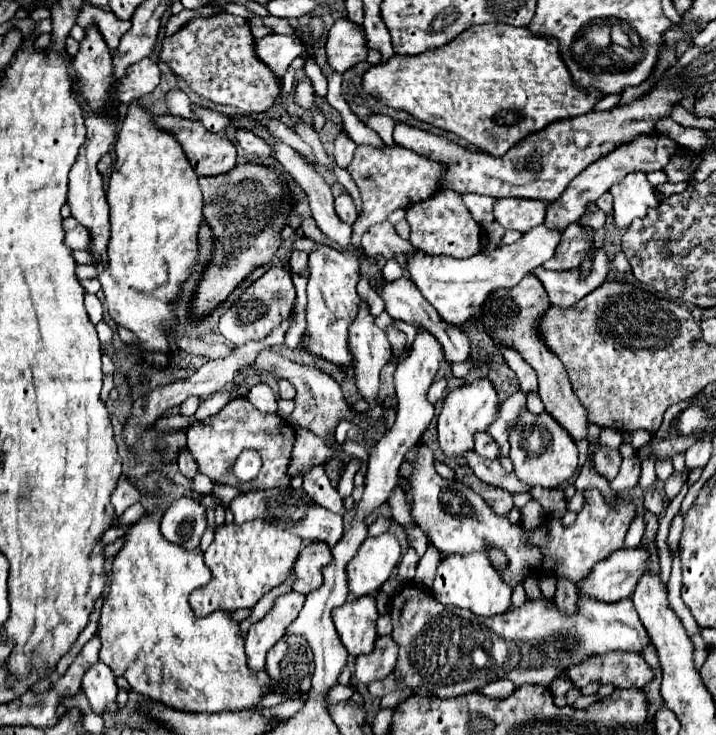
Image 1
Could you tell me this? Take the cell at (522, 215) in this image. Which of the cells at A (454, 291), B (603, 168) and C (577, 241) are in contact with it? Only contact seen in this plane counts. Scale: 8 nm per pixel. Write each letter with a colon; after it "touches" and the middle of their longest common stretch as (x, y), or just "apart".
A: touches (533, 228)
B: touches (545, 212)
C: apart

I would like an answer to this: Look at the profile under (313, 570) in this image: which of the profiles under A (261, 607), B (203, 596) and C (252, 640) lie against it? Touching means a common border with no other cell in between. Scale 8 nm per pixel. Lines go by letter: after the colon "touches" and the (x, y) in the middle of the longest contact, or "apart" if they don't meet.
A: touches (294, 579)
B: touches (297, 556)
C: touches (299, 592)

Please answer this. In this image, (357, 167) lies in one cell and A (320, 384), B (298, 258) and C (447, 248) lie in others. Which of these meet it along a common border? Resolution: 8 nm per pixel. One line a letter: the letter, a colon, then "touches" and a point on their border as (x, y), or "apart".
A: apart
B: apart
C: touches (424, 199)

